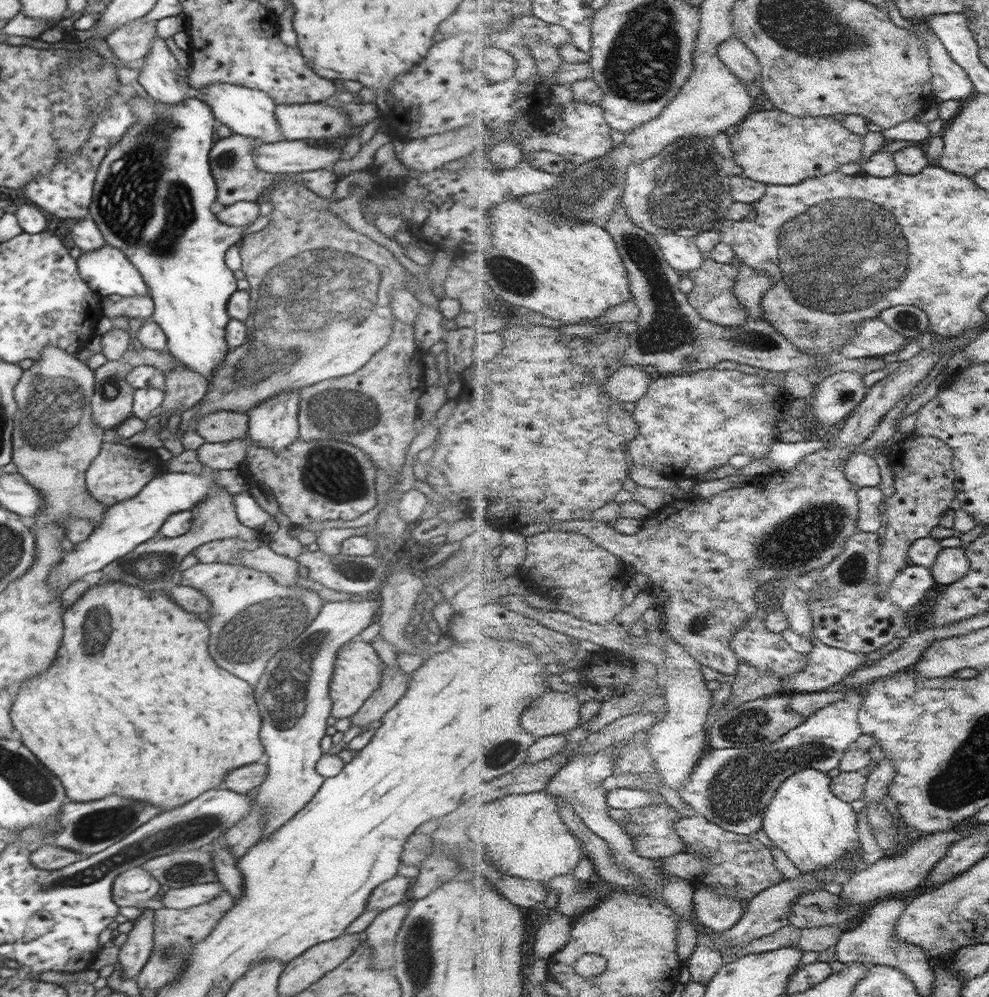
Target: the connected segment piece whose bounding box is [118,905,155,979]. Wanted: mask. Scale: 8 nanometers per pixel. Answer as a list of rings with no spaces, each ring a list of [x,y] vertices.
[[[144,905],[142,909],[142,915],[132,921],[133,928],[118,955],[126,979],[136,979],[152,952],[155,911]]]

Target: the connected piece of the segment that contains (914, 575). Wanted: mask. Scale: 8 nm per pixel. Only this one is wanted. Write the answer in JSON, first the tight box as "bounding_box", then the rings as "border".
{"bounding_box":[891,564,934,614],"border":[[[910,564],[905,568],[891,586],[891,595],[898,606],[907,614],[918,606],[918,602],[934,586],[934,577],[931,569],[925,566]]]}

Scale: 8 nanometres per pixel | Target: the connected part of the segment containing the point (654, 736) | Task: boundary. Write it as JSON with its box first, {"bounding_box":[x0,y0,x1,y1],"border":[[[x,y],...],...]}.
{"bounding_box":[647,638,714,792],"border":[[[671,638],[662,648],[666,652],[666,664],[661,669],[657,668],[654,680],[659,687],[662,686],[661,691],[665,693],[670,710],[667,717],[649,734],[647,745],[654,755],[657,769],[662,773],[666,786],[680,792],[686,787],[690,777],[693,777],[695,768],[710,748],[711,737],[710,732],[706,731],[706,724],[710,720],[714,698],[702,674],[702,665],[682,644]]]}

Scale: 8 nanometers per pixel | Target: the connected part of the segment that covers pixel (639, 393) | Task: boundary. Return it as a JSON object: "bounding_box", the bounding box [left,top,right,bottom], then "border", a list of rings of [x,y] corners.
{"bounding_box":[605,365,654,403],"border":[[[644,365],[624,366],[609,378],[605,389],[616,400],[637,403],[648,394],[654,381],[650,373],[644,370]]]}

